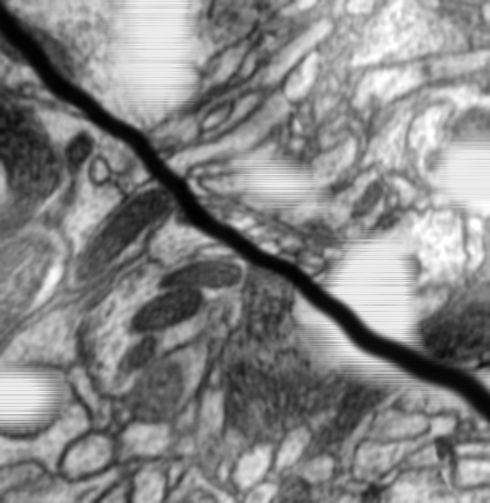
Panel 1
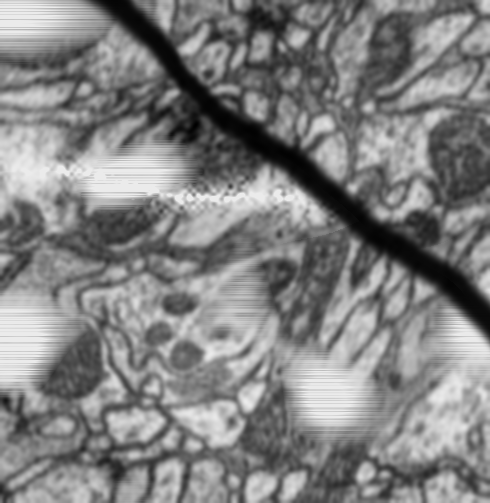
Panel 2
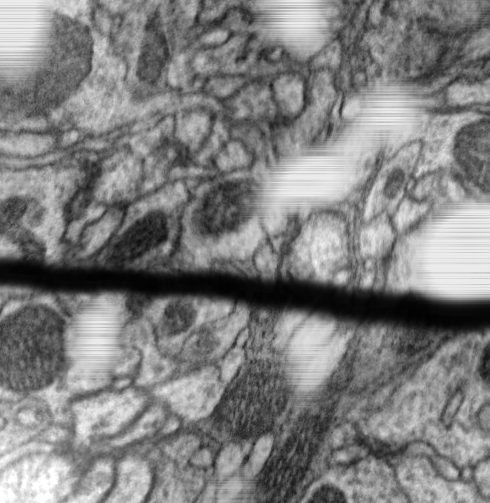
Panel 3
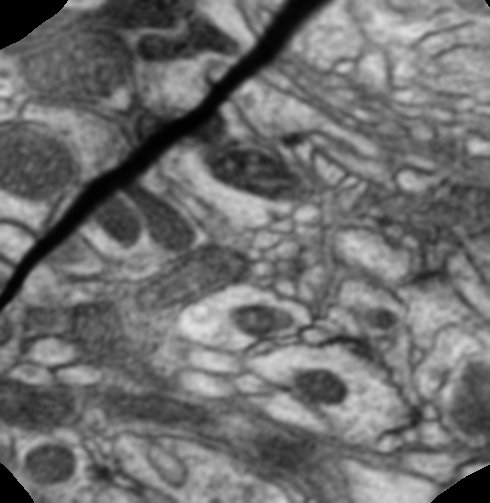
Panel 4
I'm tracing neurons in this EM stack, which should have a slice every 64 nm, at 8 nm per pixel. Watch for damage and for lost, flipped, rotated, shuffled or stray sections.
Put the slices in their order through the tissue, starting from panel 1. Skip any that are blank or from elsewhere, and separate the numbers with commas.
1, 4, 2, 3

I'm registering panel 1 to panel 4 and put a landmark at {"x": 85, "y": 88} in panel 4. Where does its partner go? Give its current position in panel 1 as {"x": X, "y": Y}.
{"x": 14, "y": 305}

